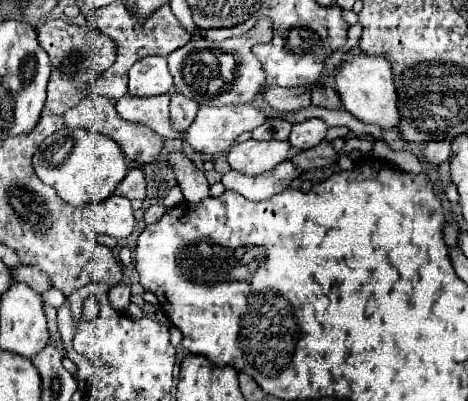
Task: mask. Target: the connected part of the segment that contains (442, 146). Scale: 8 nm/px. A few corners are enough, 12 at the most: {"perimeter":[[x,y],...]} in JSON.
{"perimeter":[[450,142],[424,144],[422,160],[432,166],[446,162]]}

